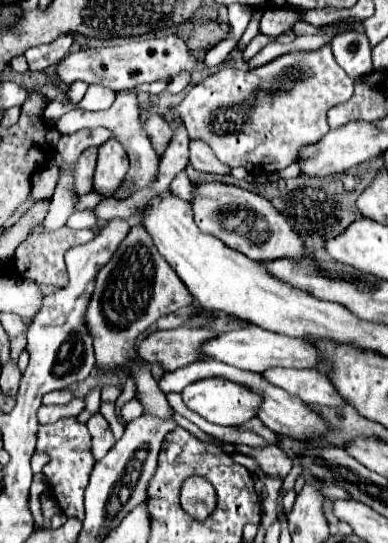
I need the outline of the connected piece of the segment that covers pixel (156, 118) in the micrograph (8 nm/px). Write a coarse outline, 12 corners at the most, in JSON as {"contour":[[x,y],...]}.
{"contour":[[160,114],[146,120],[150,134],[158,154],[164,154],[172,130]]}

